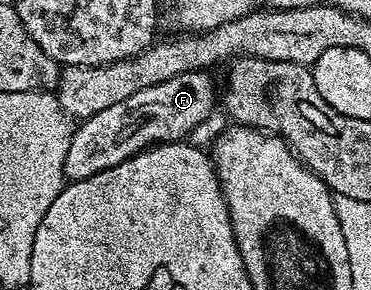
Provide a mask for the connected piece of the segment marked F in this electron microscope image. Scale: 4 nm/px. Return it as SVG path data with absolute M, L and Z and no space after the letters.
M209 71L185 72L176 74L176 78L168 78L168 82L156 82L156 86L144 86L144 90L136 90L124 102L116 102L116 106L108 106L108 110L100 110L100 114L92 114L75 127L72 142L68 146L68 154L64 158L64 174L67 181L92 178L92 174L100 174L104 170L112 170L112 166L120 166L128 158L156 144L172 144L182 142L193 128L198 128L214 112L214 103L219 103L220 92L214 89L214 80Z

